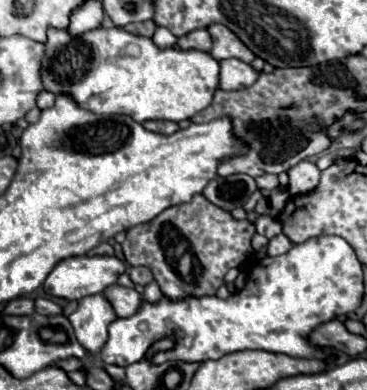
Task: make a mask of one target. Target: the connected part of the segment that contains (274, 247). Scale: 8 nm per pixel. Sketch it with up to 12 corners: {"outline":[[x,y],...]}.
{"outline":[[285,234],[273,236],[267,244],[269,256],[285,254],[293,242]]}

